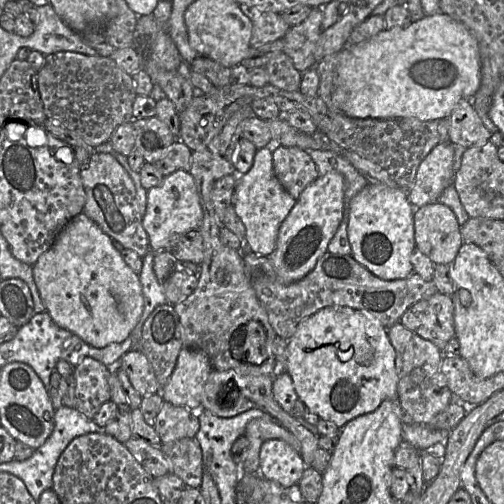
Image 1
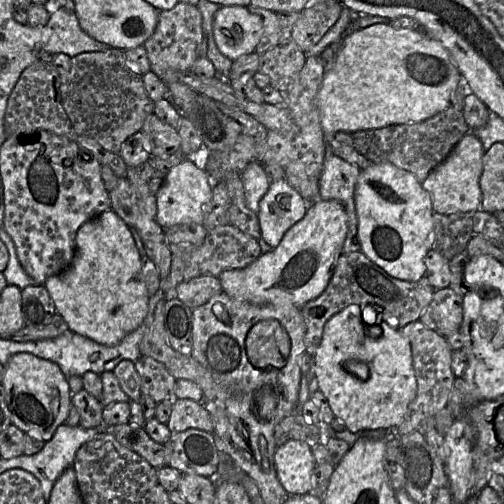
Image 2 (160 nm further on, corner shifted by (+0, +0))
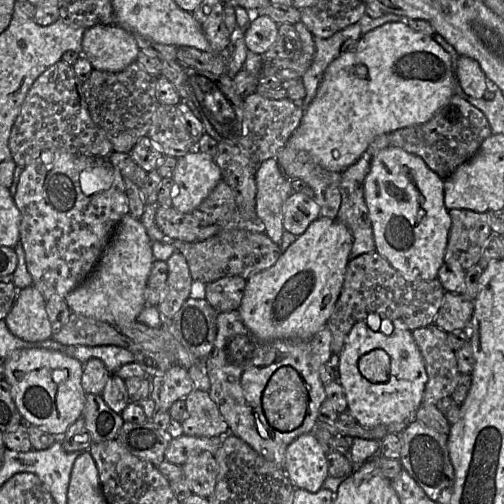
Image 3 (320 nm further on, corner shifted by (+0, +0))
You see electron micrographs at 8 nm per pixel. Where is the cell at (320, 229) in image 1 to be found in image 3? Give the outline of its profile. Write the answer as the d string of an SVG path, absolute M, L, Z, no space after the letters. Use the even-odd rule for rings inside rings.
M319 217L306 231L285 249L277 262L270 268L251 275L247 279L244 295L238 312L246 327L254 336L271 342L282 339L309 339L327 324L340 296L344 277L350 260L352 234L338 218Z

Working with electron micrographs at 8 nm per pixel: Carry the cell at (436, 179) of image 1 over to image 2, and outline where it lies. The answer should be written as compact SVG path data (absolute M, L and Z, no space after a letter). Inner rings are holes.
M470 132L457 143L447 158L421 182L423 189L431 197L434 212L473 213L480 210L482 194L479 181L483 170L484 153L481 141Z

